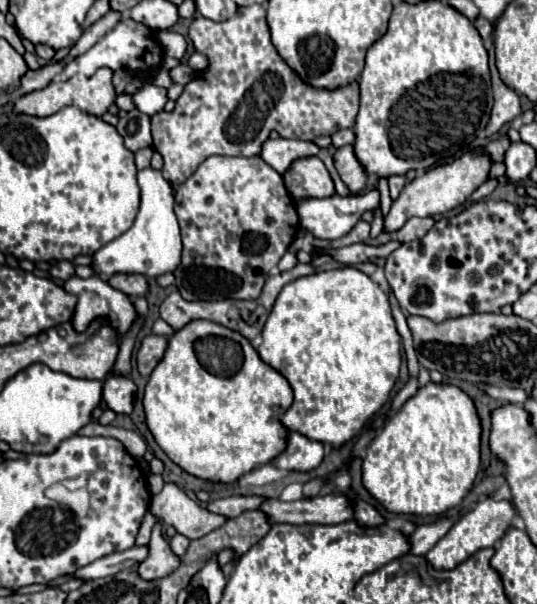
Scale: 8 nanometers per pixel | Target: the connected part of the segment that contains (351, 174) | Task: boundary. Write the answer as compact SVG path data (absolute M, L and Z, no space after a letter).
M342 146L336 150L334 168L350 192L364 192L368 188L368 176L364 174L360 162L356 162L352 146Z

